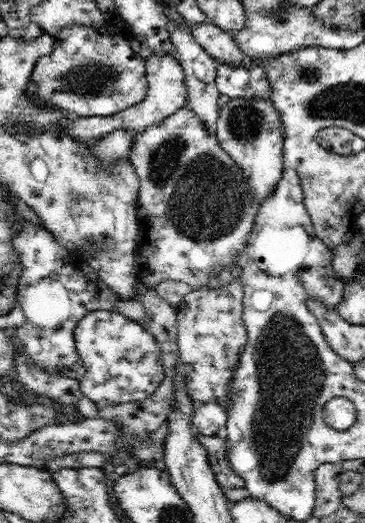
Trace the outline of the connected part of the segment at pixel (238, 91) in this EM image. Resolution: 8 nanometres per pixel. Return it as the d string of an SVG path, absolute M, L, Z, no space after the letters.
M220 63L216 73L215 85L221 95L229 98L272 98L272 87L260 65L244 68L243 65Z

